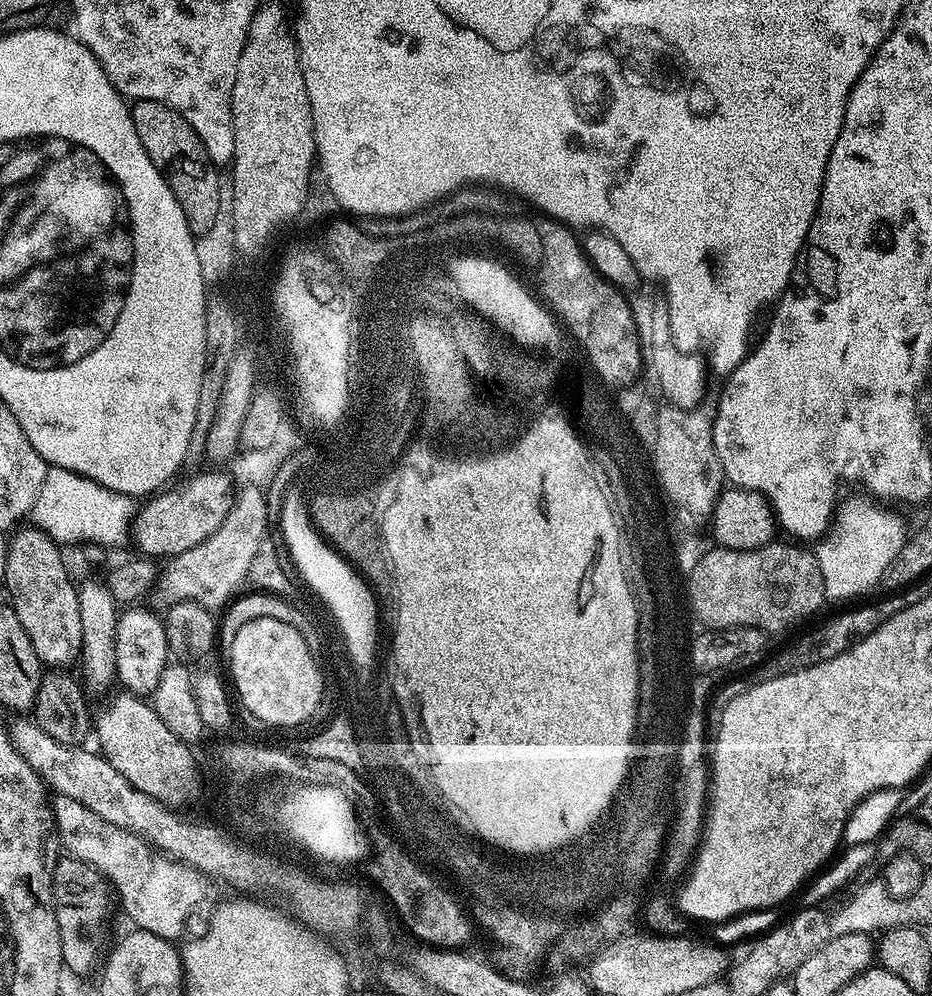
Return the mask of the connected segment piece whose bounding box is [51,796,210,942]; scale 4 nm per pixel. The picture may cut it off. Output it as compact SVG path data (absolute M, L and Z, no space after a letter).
M56 796L51 805L63 851L108 877L109 884L118 893L119 903L120 900L124 903L124 912L132 926L173 942L183 941L187 936L195 938L205 931L206 920L199 912L209 907L209 877L181 860L164 855L130 830L110 826L106 818L98 818L90 806L74 802L74 798Z

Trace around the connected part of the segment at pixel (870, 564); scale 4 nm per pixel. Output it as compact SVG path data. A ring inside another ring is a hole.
M871 499L848 500L839 505L830 531L817 543L814 550L822 574L823 590L829 600L848 600L872 589L891 569L908 529L898 514L886 510Z

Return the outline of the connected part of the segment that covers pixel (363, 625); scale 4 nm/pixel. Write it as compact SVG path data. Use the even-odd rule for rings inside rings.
M282 500L282 503L285 504L286 510L278 510L278 520L297 570L304 575L305 582L312 587L310 589L315 595L322 594L327 597L340 620L352 620L352 624L348 624L348 628L352 628L352 632L348 632L348 636L352 636L352 644L364 644L364 636L372 636L372 628L376 628L376 620L372 620L372 616L376 616L376 604L380 604L376 586L372 584L366 572L364 580L356 580L356 570L352 566L346 568L316 540L312 530L306 526L308 522L300 504L292 504L292 500Z

